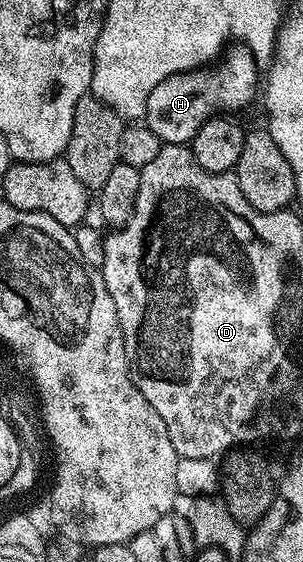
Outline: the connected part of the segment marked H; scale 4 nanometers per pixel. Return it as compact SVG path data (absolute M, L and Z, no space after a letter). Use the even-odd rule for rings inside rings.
M232 45L223 52L222 58L215 64L215 67L217 66L216 71L208 71L212 69L183 71L178 76L163 79L158 85L154 85L152 95L146 101L143 122L151 127L155 135L160 136L161 144L191 144L192 135L198 133L198 129L208 120L210 113L234 113L230 111L238 110L240 103L246 102L248 98L254 98L255 95L257 98L258 83L256 87L256 63L258 63L257 58L250 54L245 46Z

